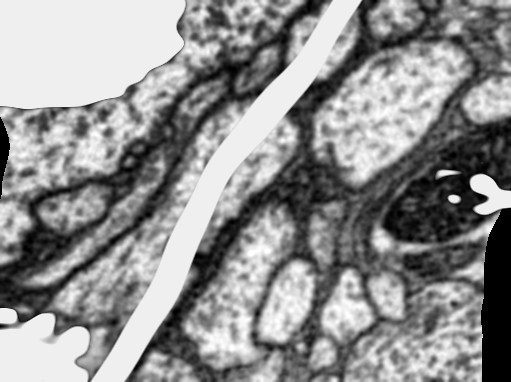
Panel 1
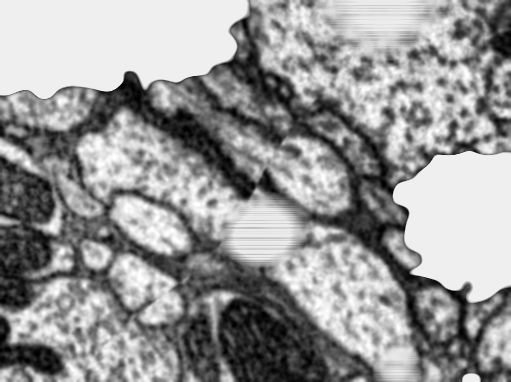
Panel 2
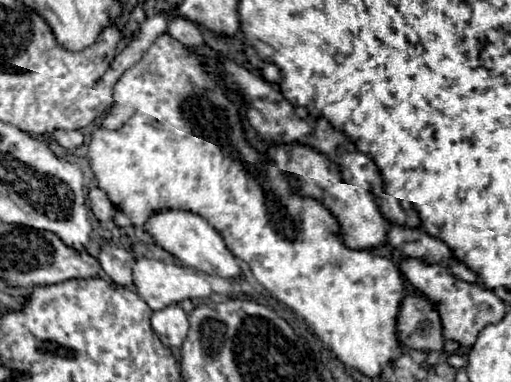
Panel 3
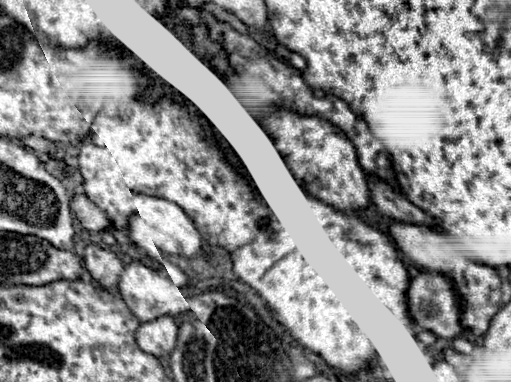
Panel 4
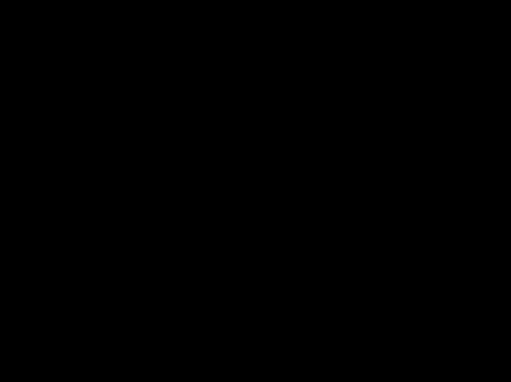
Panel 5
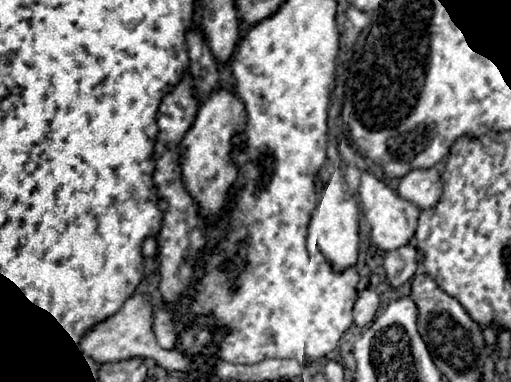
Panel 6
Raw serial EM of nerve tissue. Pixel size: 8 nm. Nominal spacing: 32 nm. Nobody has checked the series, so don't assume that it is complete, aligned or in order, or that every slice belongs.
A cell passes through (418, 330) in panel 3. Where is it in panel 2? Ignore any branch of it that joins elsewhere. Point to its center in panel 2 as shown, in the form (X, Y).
(439, 310)

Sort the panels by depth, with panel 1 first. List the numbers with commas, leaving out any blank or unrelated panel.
1, 2, 4, 6, 3

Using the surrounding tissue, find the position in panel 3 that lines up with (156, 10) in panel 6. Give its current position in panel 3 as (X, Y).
(484, 236)

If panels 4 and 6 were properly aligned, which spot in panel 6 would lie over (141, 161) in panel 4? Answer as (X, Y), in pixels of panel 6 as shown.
(292, 298)

